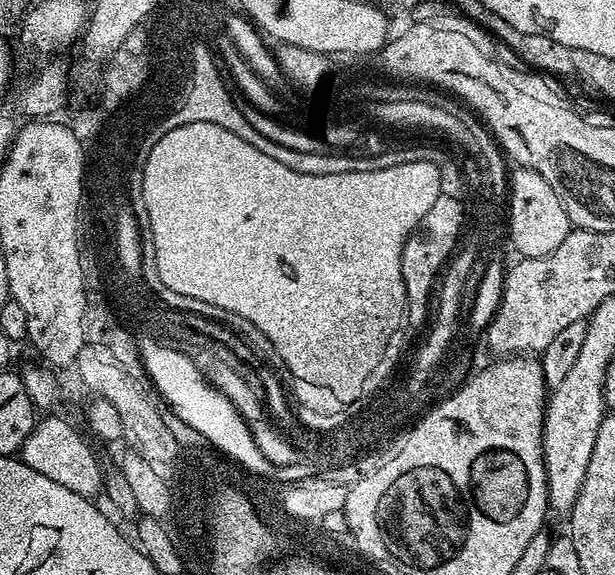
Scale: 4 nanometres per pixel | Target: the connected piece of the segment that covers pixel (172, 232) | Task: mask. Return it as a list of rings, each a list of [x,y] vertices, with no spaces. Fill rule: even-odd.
[[[214,121],[183,124],[159,138],[146,158],[138,195],[144,206],[146,223],[154,230],[154,246],[150,252],[156,258],[158,278],[162,278],[170,290],[178,290],[178,294],[186,294],[186,298],[200,298],[202,302],[210,302],[210,306],[222,306],[222,310],[232,310],[234,314],[248,318],[266,338],[270,338],[271,351],[280,355],[285,369],[300,372],[308,380],[327,382],[328,386],[336,380],[336,386],[348,388],[348,396],[352,396],[352,388],[360,388],[360,372],[381,367],[383,360],[380,359],[392,335],[405,323],[402,250],[412,231],[420,225],[422,218],[426,218],[426,210],[442,196],[439,168],[433,162],[407,162],[362,173],[298,174],[298,170],[289,170],[282,162],[274,162],[274,158],[262,154],[262,150],[254,150],[250,142],[226,130],[223,123]]]

